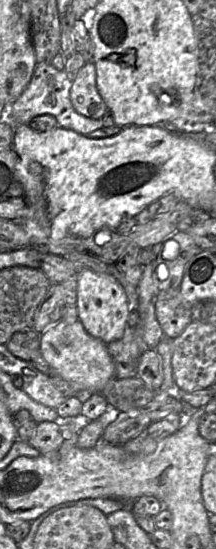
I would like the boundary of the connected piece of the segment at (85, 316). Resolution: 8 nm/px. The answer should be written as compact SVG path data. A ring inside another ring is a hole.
M85 270L76 275L78 320L93 337L106 344L123 337L129 310L129 300L124 287L109 274Z

